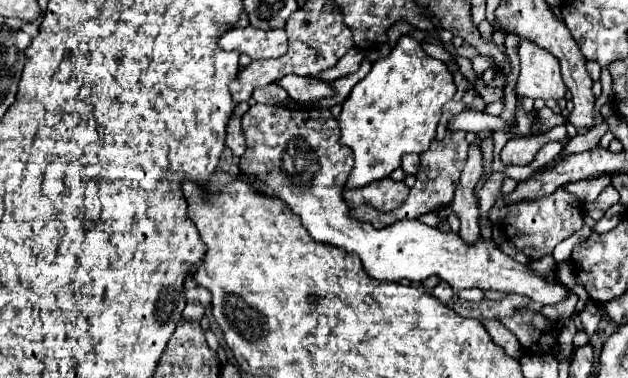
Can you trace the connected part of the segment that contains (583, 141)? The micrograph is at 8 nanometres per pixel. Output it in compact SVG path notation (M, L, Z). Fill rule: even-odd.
M601 122L601 124L595 126L593 130L571 138L571 144L563 150L563 154L573 154L573 152L583 152L583 150L587 150L587 148L597 148L601 136L603 136L607 130L609 130L609 128L607 128L607 122Z

